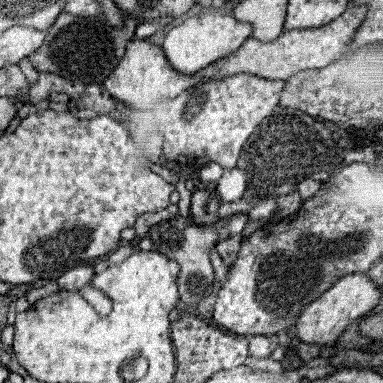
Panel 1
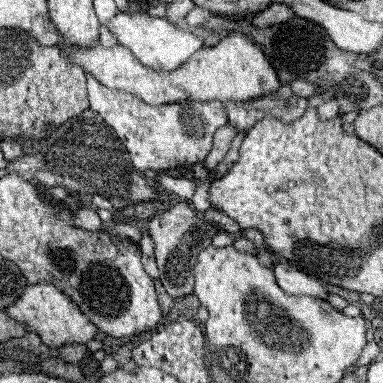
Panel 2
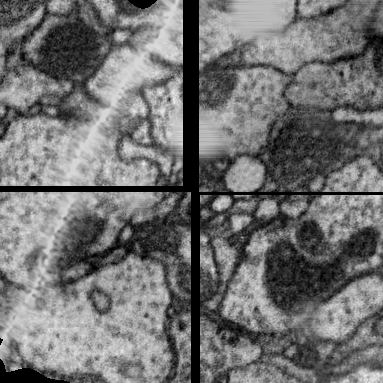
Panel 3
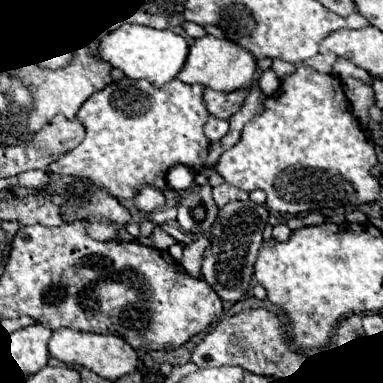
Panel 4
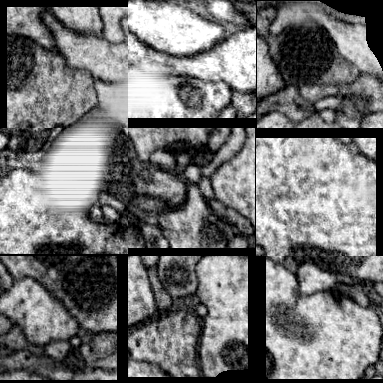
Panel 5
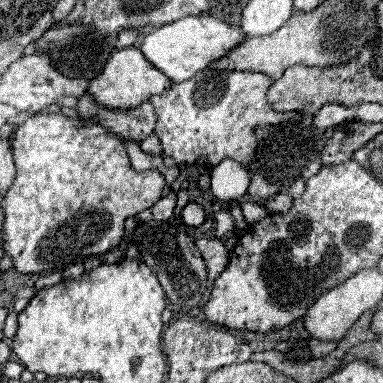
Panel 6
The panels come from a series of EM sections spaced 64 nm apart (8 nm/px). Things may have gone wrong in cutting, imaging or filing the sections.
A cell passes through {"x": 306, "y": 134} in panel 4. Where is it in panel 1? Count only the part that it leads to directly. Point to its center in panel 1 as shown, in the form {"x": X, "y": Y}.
{"x": 55, "y": 193}

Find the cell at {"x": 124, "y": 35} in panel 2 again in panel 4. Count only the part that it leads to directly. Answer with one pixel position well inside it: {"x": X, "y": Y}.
{"x": 140, "y": 52}

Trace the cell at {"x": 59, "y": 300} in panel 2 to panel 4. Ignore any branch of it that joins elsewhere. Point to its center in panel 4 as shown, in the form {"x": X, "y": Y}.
{"x": 110, "y": 357}

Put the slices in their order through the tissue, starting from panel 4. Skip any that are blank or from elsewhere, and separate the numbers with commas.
4, 6, 3, 1, 5, 2

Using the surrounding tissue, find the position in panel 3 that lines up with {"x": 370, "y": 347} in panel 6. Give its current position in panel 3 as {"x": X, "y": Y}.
{"x": 377, "y": 347}

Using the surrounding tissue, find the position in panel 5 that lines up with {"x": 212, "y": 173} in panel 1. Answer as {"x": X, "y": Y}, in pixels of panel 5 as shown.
{"x": 163, "y": 159}

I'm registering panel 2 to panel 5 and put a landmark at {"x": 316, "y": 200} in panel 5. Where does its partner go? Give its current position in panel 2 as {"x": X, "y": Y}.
{"x": 321, "y": 193}

